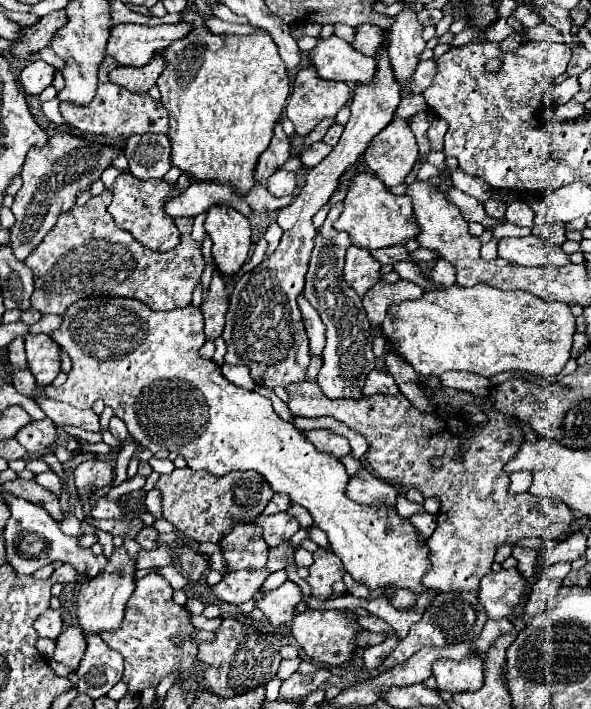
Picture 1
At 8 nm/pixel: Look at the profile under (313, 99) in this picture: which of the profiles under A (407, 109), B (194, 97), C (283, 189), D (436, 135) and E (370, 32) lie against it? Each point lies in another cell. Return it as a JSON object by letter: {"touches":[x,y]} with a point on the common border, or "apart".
{"A":"apart","B":{"touches":[287,98]},"C":"apart","D":"apart","E":"apart"}

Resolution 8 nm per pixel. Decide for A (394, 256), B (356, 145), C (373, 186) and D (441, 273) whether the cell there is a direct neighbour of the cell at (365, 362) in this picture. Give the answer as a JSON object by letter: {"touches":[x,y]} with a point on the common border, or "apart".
{"A":"apart","B":{"touches":[309,260]},"C":{"touches":[342,230]},"D":"apart"}

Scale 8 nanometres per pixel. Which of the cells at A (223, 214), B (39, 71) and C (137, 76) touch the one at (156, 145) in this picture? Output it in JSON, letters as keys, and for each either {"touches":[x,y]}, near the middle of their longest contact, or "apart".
{"A":"apart","B":"apart","C":"apart"}

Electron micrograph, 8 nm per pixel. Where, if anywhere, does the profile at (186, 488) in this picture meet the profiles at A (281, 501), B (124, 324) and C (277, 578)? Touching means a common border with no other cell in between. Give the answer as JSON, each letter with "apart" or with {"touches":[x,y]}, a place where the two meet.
{"A":{"touches":[267,502]},"B":{"touches":[235,470]},"C":"apart"}

